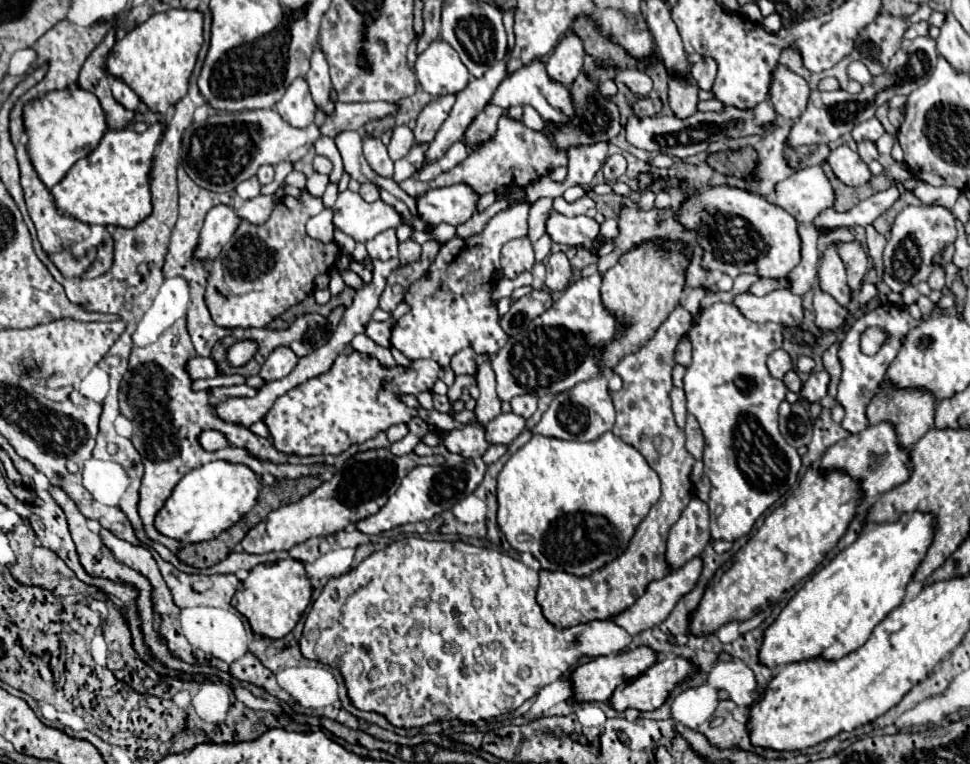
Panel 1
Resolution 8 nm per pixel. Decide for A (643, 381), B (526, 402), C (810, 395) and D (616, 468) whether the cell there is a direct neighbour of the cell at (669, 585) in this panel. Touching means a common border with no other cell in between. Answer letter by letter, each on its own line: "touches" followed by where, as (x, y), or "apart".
A: touches (639, 596)
B: apart
C: apart
D: apart

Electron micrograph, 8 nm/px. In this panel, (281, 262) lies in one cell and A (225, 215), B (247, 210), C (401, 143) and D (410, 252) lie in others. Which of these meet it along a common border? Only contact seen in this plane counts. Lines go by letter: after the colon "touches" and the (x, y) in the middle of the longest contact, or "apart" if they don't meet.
A: touches (229, 240)
B: touches (263, 222)
C: apart
D: apart

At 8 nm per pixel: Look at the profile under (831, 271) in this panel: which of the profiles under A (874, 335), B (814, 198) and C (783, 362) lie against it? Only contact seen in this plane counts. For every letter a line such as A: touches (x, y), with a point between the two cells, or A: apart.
A: apart
B: apart
C: apart

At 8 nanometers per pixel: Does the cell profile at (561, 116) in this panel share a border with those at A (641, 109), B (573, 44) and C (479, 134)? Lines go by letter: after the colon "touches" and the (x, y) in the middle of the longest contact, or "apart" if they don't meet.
A: apart
B: touches (554, 80)
C: touches (497, 105)

